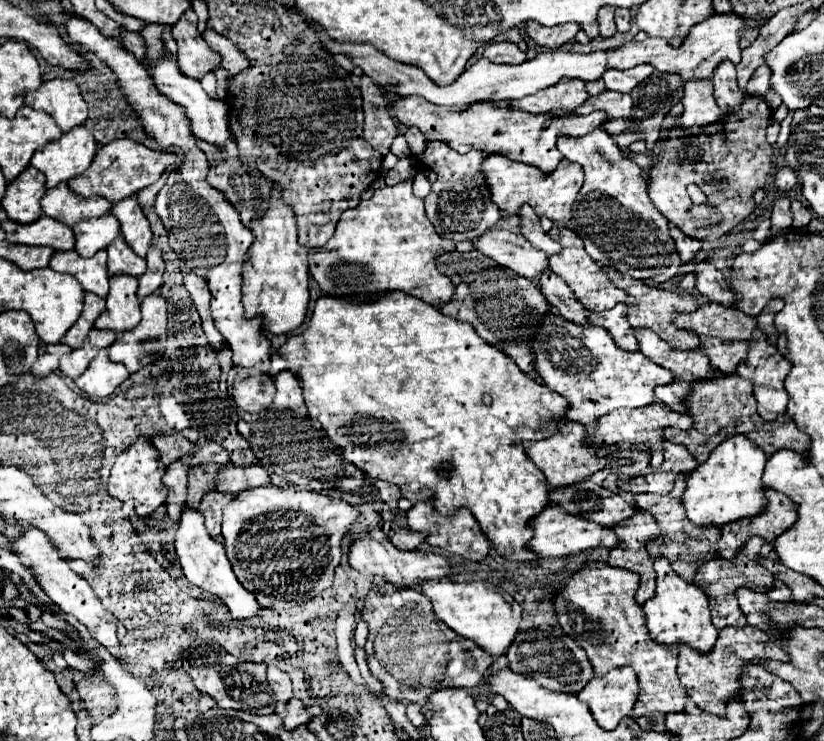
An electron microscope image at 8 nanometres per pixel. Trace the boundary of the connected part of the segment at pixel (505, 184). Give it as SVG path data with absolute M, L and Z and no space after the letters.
M492 154L492 156L484 158L480 170L486 178L486 184L490 186L492 202L498 204L502 218L516 216L516 214L520 214L520 208L524 204L530 204L538 216L546 216L556 224L564 224L572 218L572 204L576 202L576 196L582 188L582 180L584 180L582 166L578 166L576 162L568 162L568 160L562 160L556 172L544 174L542 170L538 170L534 166L514 162L500 154Z

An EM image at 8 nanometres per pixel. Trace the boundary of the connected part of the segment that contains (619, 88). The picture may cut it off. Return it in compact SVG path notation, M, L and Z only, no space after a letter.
M641 64L630 68L630 70L606 70L602 80L606 82L608 90L628 94L628 92L632 92L634 86L644 82L654 70L650 64Z

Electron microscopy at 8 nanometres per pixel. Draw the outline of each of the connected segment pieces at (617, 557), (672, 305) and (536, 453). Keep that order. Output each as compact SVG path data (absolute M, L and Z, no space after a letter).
M638 510L632 518L618 524L614 532L620 536L622 544L610 550L608 564L614 568L626 568L626 570L632 570L636 564L648 558L646 544L658 538L660 534L658 524L644 510Z
M604 268L604 272L606 272L608 278L614 282L614 286L622 288L626 294L630 294L630 296L636 298L636 304L628 308L628 322L630 322L632 328L650 328L650 330L654 330L656 334L658 334L660 330L668 330L668 328L678 330L678 328L674 326L674 314L678 314L678 312L680 312L680 314L682 314L682 312L688 314L688 312L694 312L694 310L700 306L698 300L696 300L690 292L666 292L666 290L658 290L658 288L646 286L642 280L634 280L634 278L630 278L628 274L620 274L620 272L612 270L612 268Z
M566 420L564 426L560 426L560 430L556 434L552 434L550 438L540 440L540 442L524 442L522 446L526 450L526 456L542 470L542 474L546 476L546 480L552 488L578 484L586 478L590 478L594 472L606 468L606 460L598 458L596 454L590 452L588 444L586 444L586 428L578 422Z

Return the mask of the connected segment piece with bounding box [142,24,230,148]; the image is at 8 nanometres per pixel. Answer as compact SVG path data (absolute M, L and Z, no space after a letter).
M146 24L146 30L142 32L144 40L146 40L146 56L148 56L148 72L150 76L154 78L154 84L158 88L160 94L164 94L166 98L170 98L174 104L182 106L186 110L186 118L190 120L190 126L192 126L192 132L196 138L208 142L208 144L214 144L218 148L224 148L226 140L230 138L230 130L228 130L228 108L226 108L226 102L224 100L212 100L200 86L198 80L194 78L188 78L184 76L180 70L178 70L178 64L174 60L174 56L166 50L164 42L160 40L160 34L162 34L164 26L154 26L154 24Z

